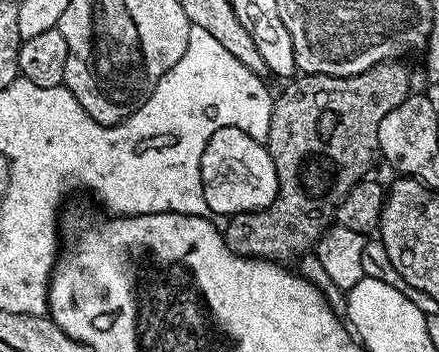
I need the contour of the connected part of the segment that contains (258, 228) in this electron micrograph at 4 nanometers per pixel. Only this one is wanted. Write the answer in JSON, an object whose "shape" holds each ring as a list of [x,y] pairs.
{"shape":[[[401,60],[384,62],[375,68],[371,68],[362,74],[355,76],[327,76],[326,74],[303,74],[298,73],[296,76],[288,79],[284,83],[285,86],[273,99],[273,111],[267,120],[269,126],[269,138],[267,137],[267,145],[269,147],[269,155],[275,164],[275,172],[277,173],[277,199],[265,210],[255,210],[251,214],[235,214],[228,219],[229,222],[223,226],[225,242],[229,245],[230,250],[241,255],[243,258],[264,258],[267,262],[276,262],[278,264],[289,264],[292,258],[297,258],[300,254],[305,254],[316,247],[318,240],[322,234],[329,229],[335,218],[335,211],[340,202],[345,201],[345,197],[351,192],[351,188],[355,188],[355,184],[362,181],[366,177],[365,174],[373,166],[373,161],[378,161],[379,151],[377,148],[377,137],[379,136],[379,124],[383,120],[383,116],[387,116],[387,112],[391,112],[391,108],[399,108],[399,104],[403,104],[403,100],[408,98],[411,93],[409,87],[409,70],[405,67],[406,63]]]}

